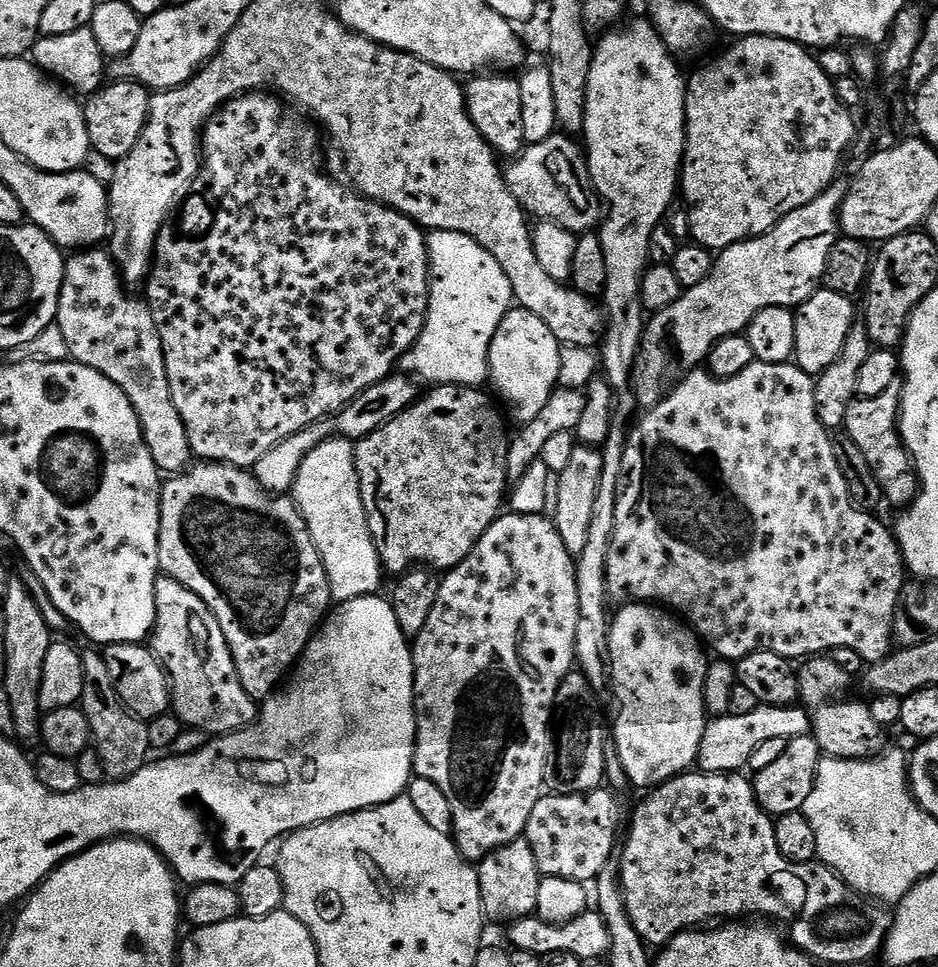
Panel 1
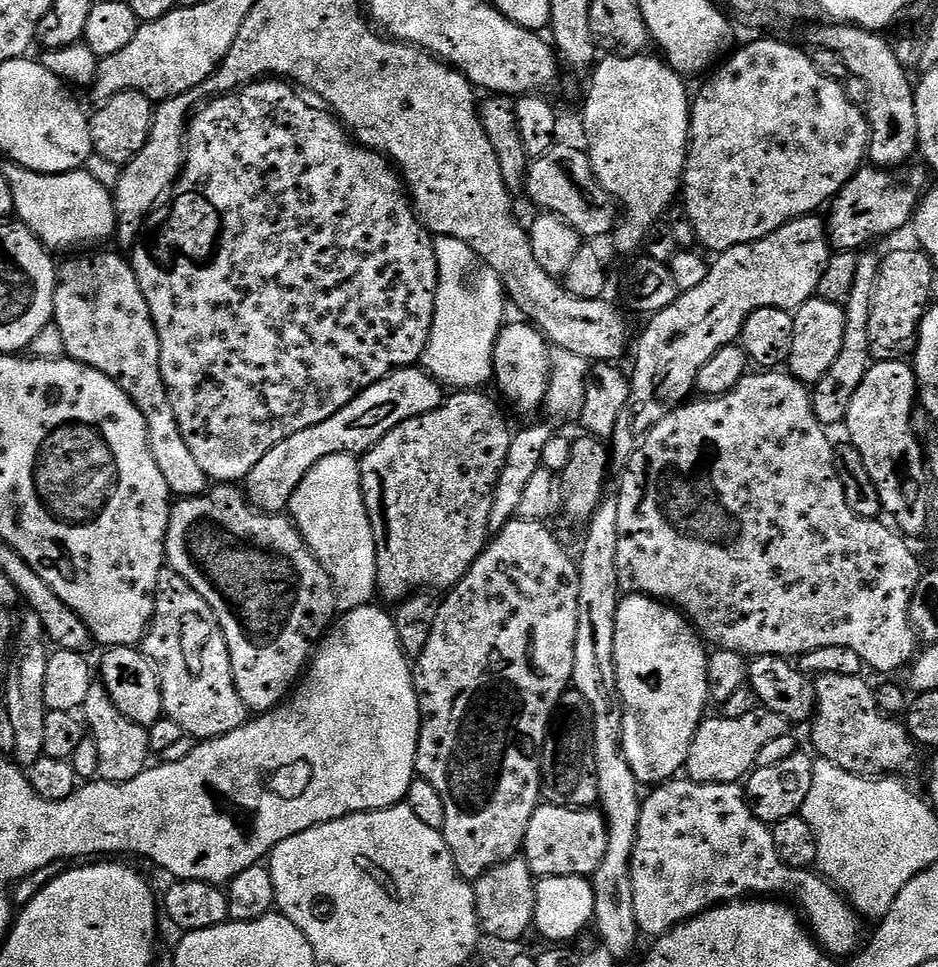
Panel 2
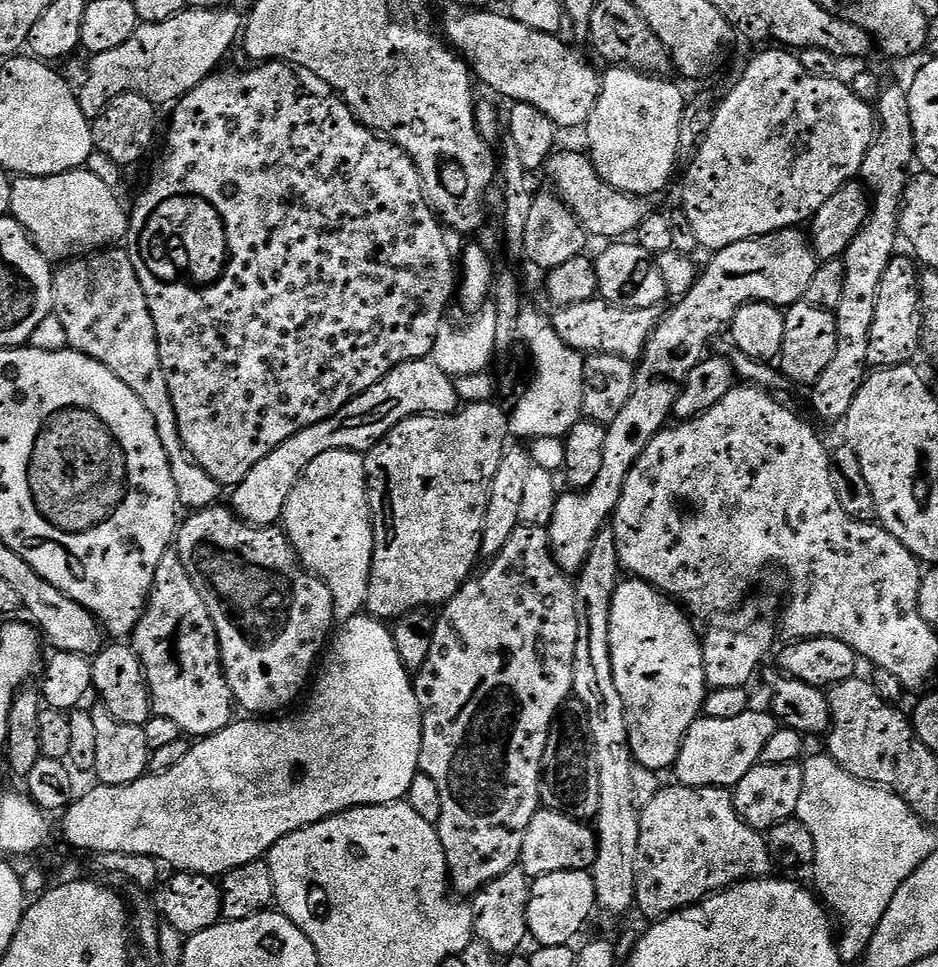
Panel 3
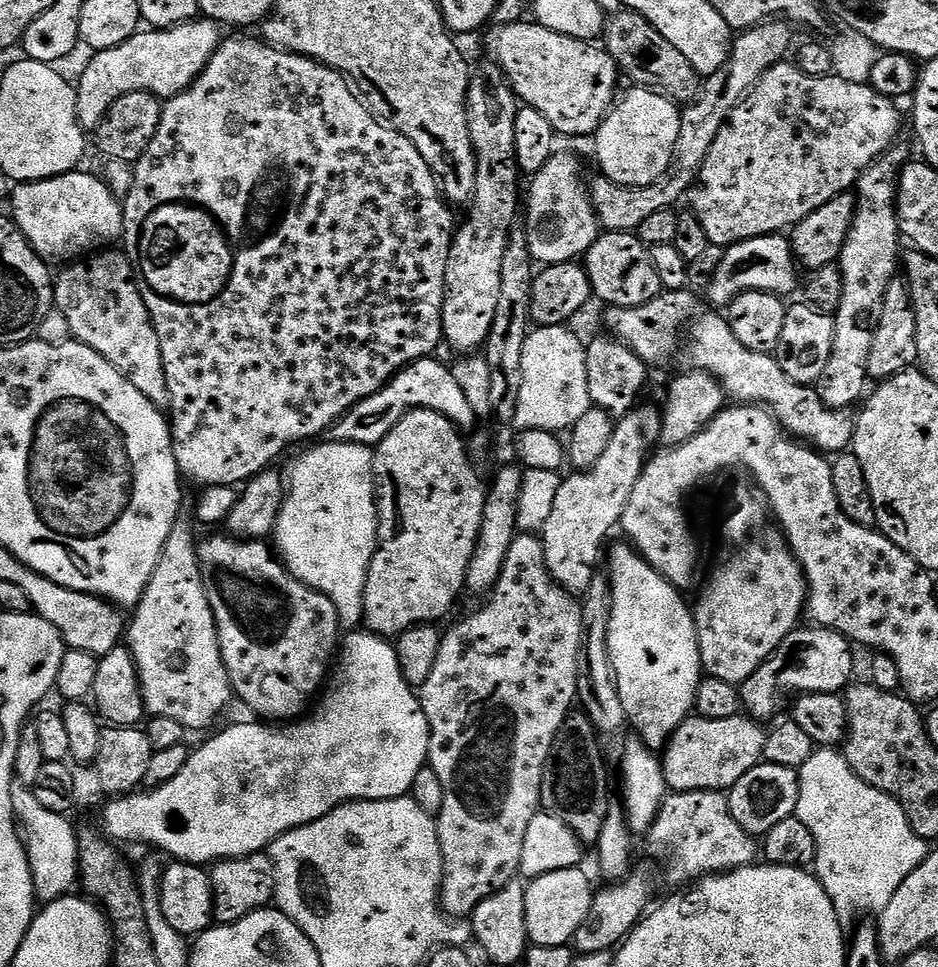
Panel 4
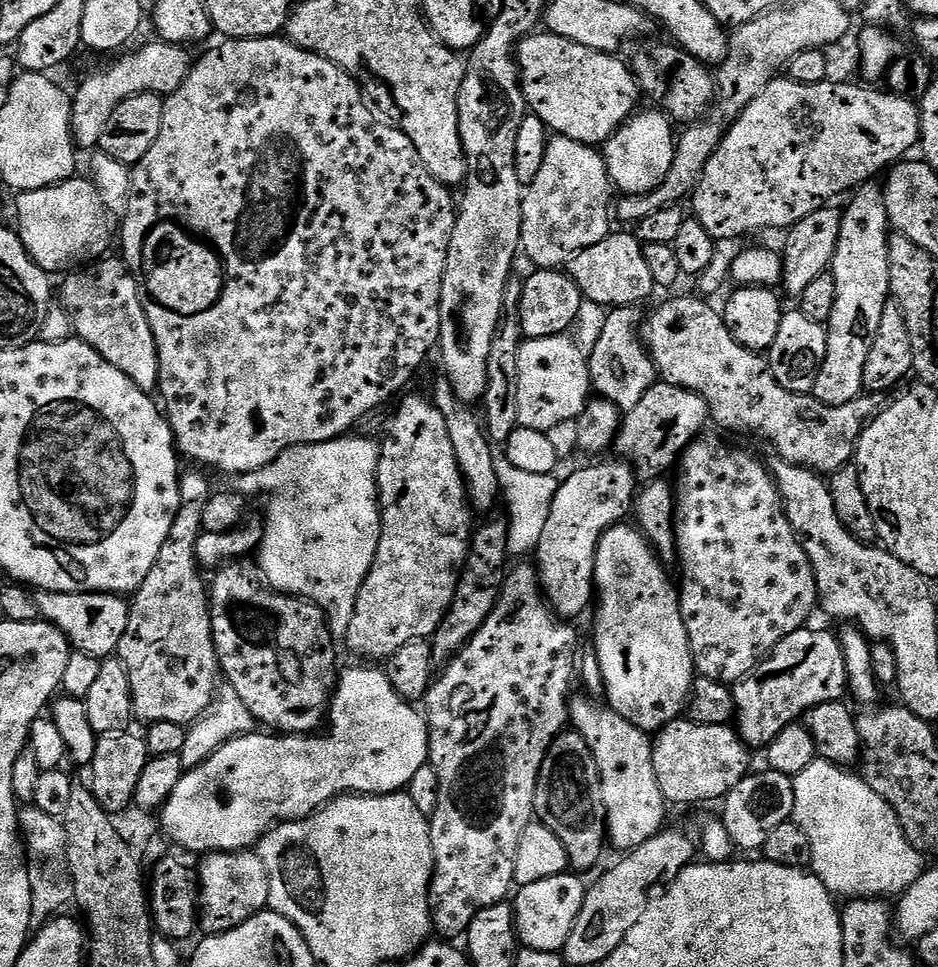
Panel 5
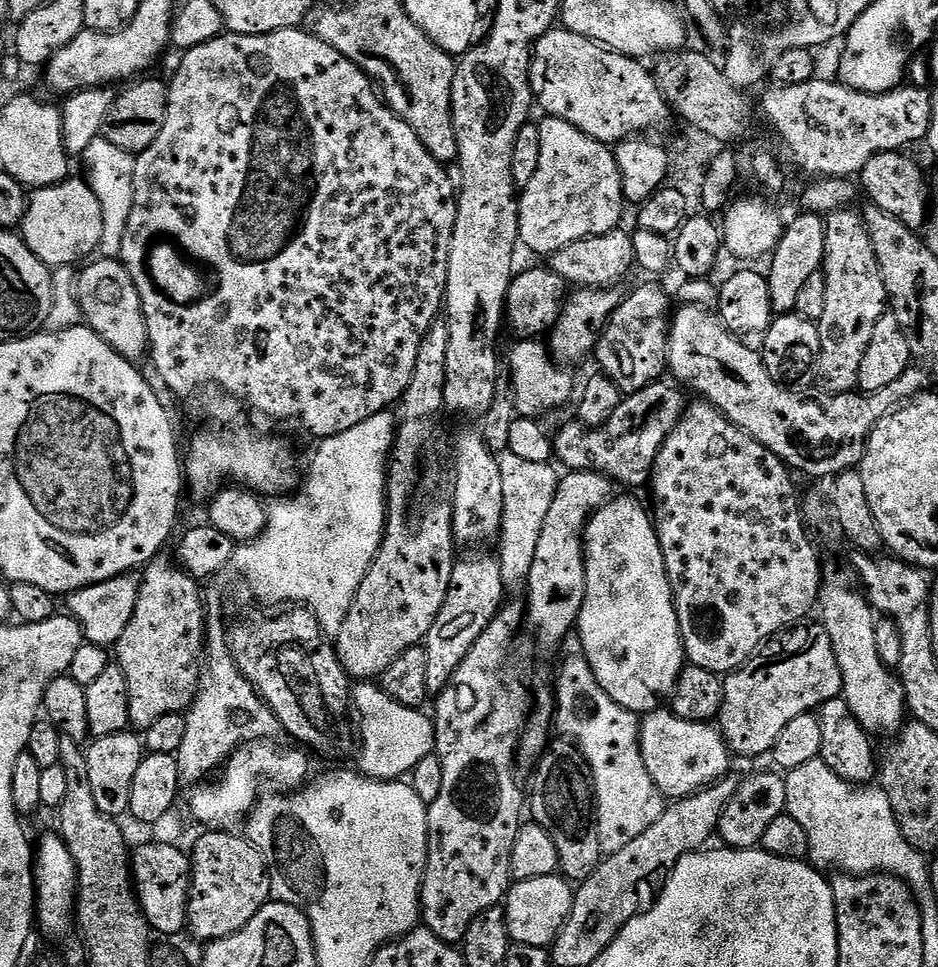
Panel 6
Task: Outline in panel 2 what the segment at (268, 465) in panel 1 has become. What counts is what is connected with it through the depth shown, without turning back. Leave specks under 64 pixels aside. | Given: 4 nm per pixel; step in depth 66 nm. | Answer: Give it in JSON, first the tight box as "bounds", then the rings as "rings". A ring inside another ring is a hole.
{"bounds":[246,367,446,513],"rings":[[[423,367],[397,368],[386,378],[374,382],[374,386],[367,388],[361,396],[342,406],[338,414],[326,418],[326,422],[298,430],[298,434],[290,434],[286,442],[278,442],[278,446],[274,446],[274,450],[265,454],[258,461],[258,466],[250,470],[246,481],[249,501],[261,512],[283,513],[291,505],[294,490],[298,490],[302,478],[306,478],[306,474],[315,464],[322,462],[322,458],[335,452],[363,454],[371,450],[387,432],[400,425],[400,404],[404,408],[412,408],[408,410],[431,410],[444,405],[445,399],[446,392],[440,381],[425,372]]]}

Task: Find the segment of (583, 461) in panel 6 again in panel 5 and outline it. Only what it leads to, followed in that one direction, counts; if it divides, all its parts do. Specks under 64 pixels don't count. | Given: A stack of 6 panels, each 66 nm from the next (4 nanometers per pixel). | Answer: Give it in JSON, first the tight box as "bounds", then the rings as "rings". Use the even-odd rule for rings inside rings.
{"bounds":[614,382,709,481],"rings":[[[657,382],[636,406],[623,413],[614,448],[631,463],[637,481],[658,480],[671,464],[673,467],[678,455],[705,429],[704,423],[709,420],[708,402],[704,396],[694,390]]]}

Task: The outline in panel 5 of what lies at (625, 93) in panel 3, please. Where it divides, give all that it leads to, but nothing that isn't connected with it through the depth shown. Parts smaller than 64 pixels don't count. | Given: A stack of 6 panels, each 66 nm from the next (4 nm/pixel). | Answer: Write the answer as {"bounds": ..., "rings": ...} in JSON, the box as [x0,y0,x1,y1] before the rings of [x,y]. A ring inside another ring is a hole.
{"bounds":[602,111,677,196],"rings":[[[637,111],[609,136],[608,143],[602,148],[613,185],[629,196],[653,192],[664,181],[666,174],[670,174],[670,166],[674,162],[677,137],[672,136],[673,121],[663,111],[656,111]]]}

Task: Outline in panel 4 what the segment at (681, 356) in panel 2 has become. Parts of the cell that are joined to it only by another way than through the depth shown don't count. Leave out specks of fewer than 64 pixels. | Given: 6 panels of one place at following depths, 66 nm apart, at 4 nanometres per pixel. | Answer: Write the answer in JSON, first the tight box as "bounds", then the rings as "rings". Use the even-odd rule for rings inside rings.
{"bounds":[542,234,798,598],"rings":[[[773,234],[744,240],[723,249],[724,257],[716,268],[716,277],[708,284],[709,305],[727,306],[743,292],[775,292],[785,294],[796,288],[798,261],[792,254],[792,242],[787,235]],[[643,404],[616,420],[614,438],[610,438],[610,446],[606,446],[602,458],[598,458],[598,462],[594,462],[592,468],[573,471],[571,473],[573,476],[565,475],[558,486],[558,494],[554,497],[554,510],[550,510],[550,518],[546,518],[542,539],[546,566],[550,574],[571,596],[580,598],[586,590],[590,590],[590,582],[598,574],[596,566],[599,562],[601,565],[602,553],[609,543],[608,535],[614,530],[617,531],[622,514],[626,510],[626,502],[630,502],[630,494],[634,494],[634,482],[638,482],[650,453],[657,447],[655,444],[660,440],[661,409],[657,405],[655,408],[652,404]]]}

